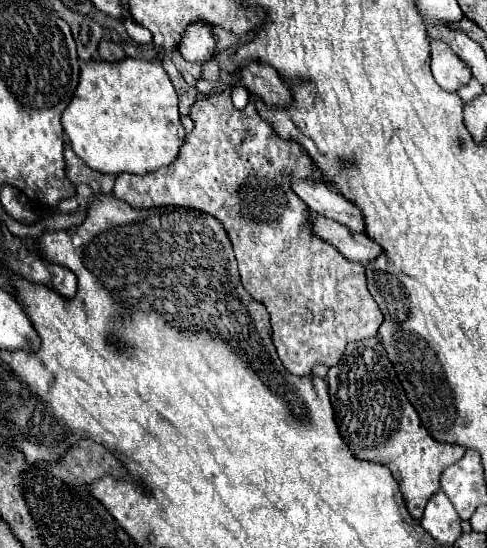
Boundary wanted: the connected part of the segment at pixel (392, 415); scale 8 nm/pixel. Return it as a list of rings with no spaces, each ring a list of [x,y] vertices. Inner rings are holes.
[[[378,337],[348,343],[340,363],[328,371],[330,401],[334,407],[334,419],[342,439],[350,447],[356,459],[388,465],[406,501],[406,509],[414,519],[424,515],[428,499],[438,491],[440,473],[456,463],[464,453],[464,447],[440,443],[420,423],[420,417],[408,401],[392,363],[376,347],[382,347]]]

